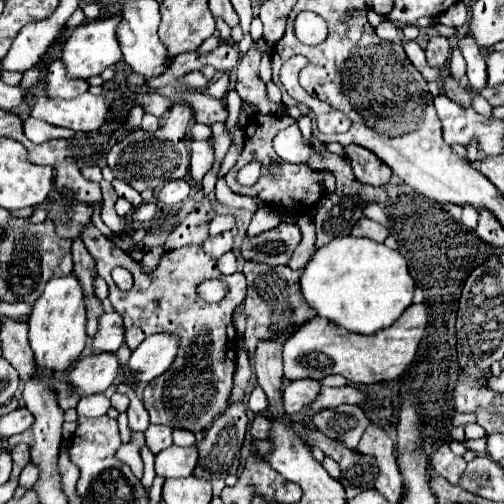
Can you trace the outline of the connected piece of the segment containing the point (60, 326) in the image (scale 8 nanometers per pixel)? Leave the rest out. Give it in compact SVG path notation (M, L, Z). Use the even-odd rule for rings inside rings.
M74 273L66 277L54 277L44 293L32 307L32 315L28 321L28 341L36 357L36 365L40 369L48 369L52 373L64 373L72 367L74 361L82 355L86 347L86 309L84 309L84 293L74 277Z

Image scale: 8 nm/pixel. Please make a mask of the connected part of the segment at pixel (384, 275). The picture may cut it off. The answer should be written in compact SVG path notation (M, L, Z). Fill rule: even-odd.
M350 235L332 239L312 255L300 285L304 299L318 315L362 335L390 327L412 305L414 297L414 279L398 251L388 249L384 243Z

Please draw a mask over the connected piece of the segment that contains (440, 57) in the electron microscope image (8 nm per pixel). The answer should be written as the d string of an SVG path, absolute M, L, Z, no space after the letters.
M434 35L426 47L426 59L432 67L442 67L450 57L450 41L442 35Z

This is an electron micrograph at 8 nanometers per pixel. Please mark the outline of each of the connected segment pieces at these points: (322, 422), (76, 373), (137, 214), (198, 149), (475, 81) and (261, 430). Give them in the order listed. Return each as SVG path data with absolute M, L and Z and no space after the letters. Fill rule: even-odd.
M340 405L336 409L318 411L312 425L326 437L342 441L350 445L350 449L356 449L362 433L370 425L370 417L358 405Z
M100 353L90 355L74 363L74 367L68 371L70 385L74 393L80 393L82 397L92 393L104 393L118 375L120 361L116 353Z
M142 203L130 215L130 219L136 223L150 223L150 221L154 221L154 217L158 217L158 207L154 203Z
M192 141L190 155L192 155L190 173L192 173L194 181L200 183L204 173L214 165L214 147L206 145L206 141Z
M462 37L458 41L458 45L460 45L462 55L466 59L466 65L468 65L466 77L468 77L470 85L478 91L484 89L486 87L486 57L478 49L478 45L474 45L472 37Z
M264 415L254 417L254 421L250 423L250 431L252 431L254 439L266 439L268 431L270 431L270 419Z

